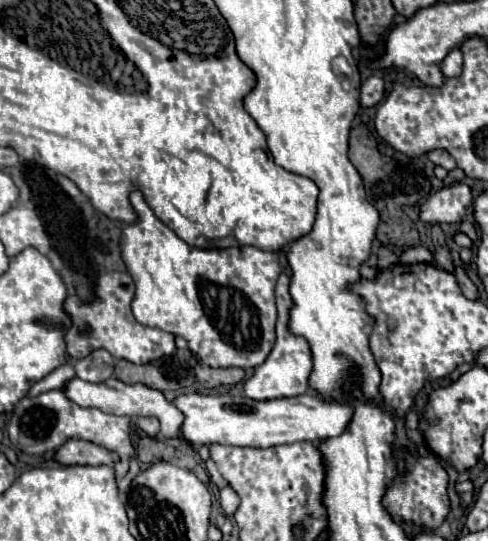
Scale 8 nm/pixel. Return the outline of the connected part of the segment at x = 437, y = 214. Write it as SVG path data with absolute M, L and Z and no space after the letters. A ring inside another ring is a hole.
M456 183L452 187L444 187L438 193L430 197L430 205L420 205L420 221L424 223L460 223L464 217L464 209L472 203L470 187L466 183ZM436 203L436 205L434 205Z

